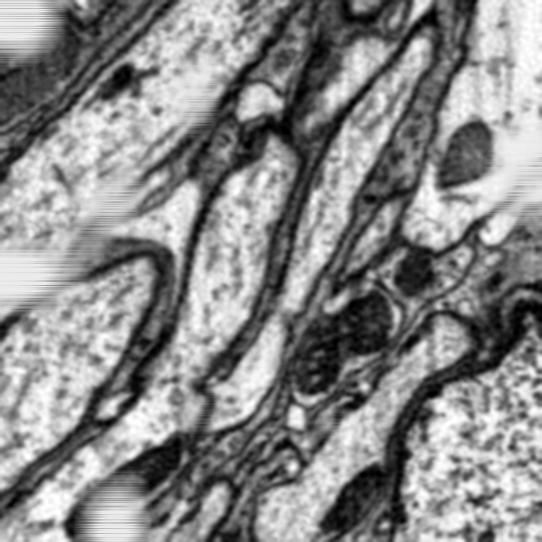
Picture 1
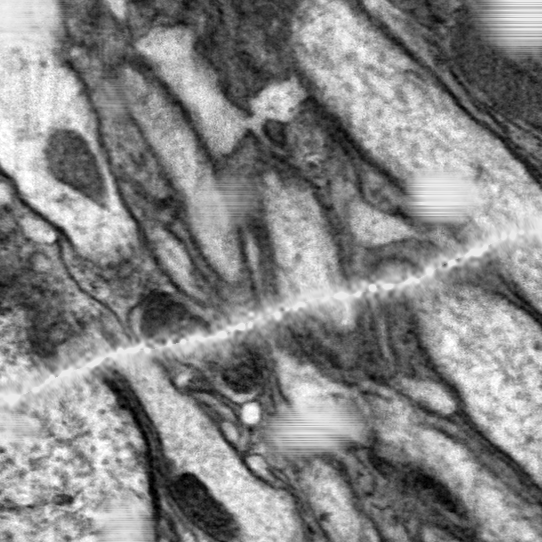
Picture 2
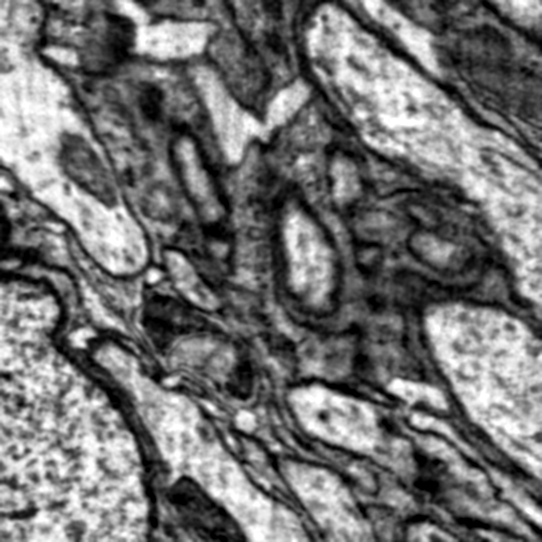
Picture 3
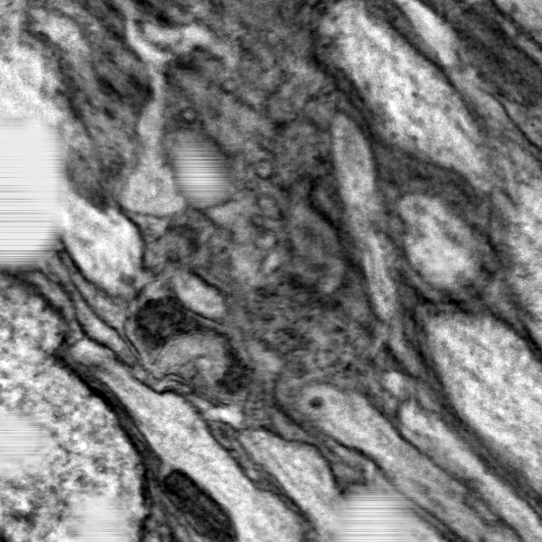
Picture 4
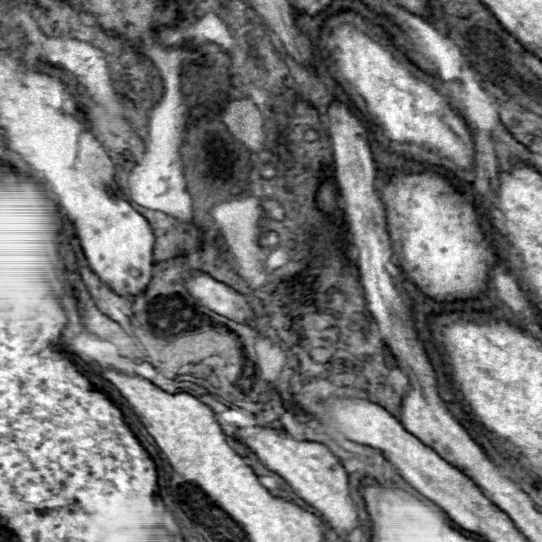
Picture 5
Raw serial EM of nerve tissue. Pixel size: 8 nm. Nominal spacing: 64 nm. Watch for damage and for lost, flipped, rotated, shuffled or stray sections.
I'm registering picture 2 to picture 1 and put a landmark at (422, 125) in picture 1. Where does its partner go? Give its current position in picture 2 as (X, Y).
(112, 128)

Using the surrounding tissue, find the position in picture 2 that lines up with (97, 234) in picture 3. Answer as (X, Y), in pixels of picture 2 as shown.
(89, 238)

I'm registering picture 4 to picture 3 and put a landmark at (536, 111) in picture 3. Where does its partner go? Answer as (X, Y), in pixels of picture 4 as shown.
(532, 97)

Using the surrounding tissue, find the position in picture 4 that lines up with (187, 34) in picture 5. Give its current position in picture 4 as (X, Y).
(172, 36)

